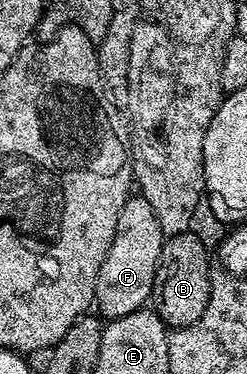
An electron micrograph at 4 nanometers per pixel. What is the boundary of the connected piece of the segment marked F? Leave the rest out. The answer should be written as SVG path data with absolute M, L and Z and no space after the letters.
M129 195L126 206L122 206L122 214L118 214L118 230L114 230L114 242L110 242L106 262L102 262L102 270L98 270L94 304L97 309L100 307L99 315L105 321L134 314L134 310L145 307L152 300L156 267L165 239L158 218L154 218L154 210L150 210L150 202L142 195Z

